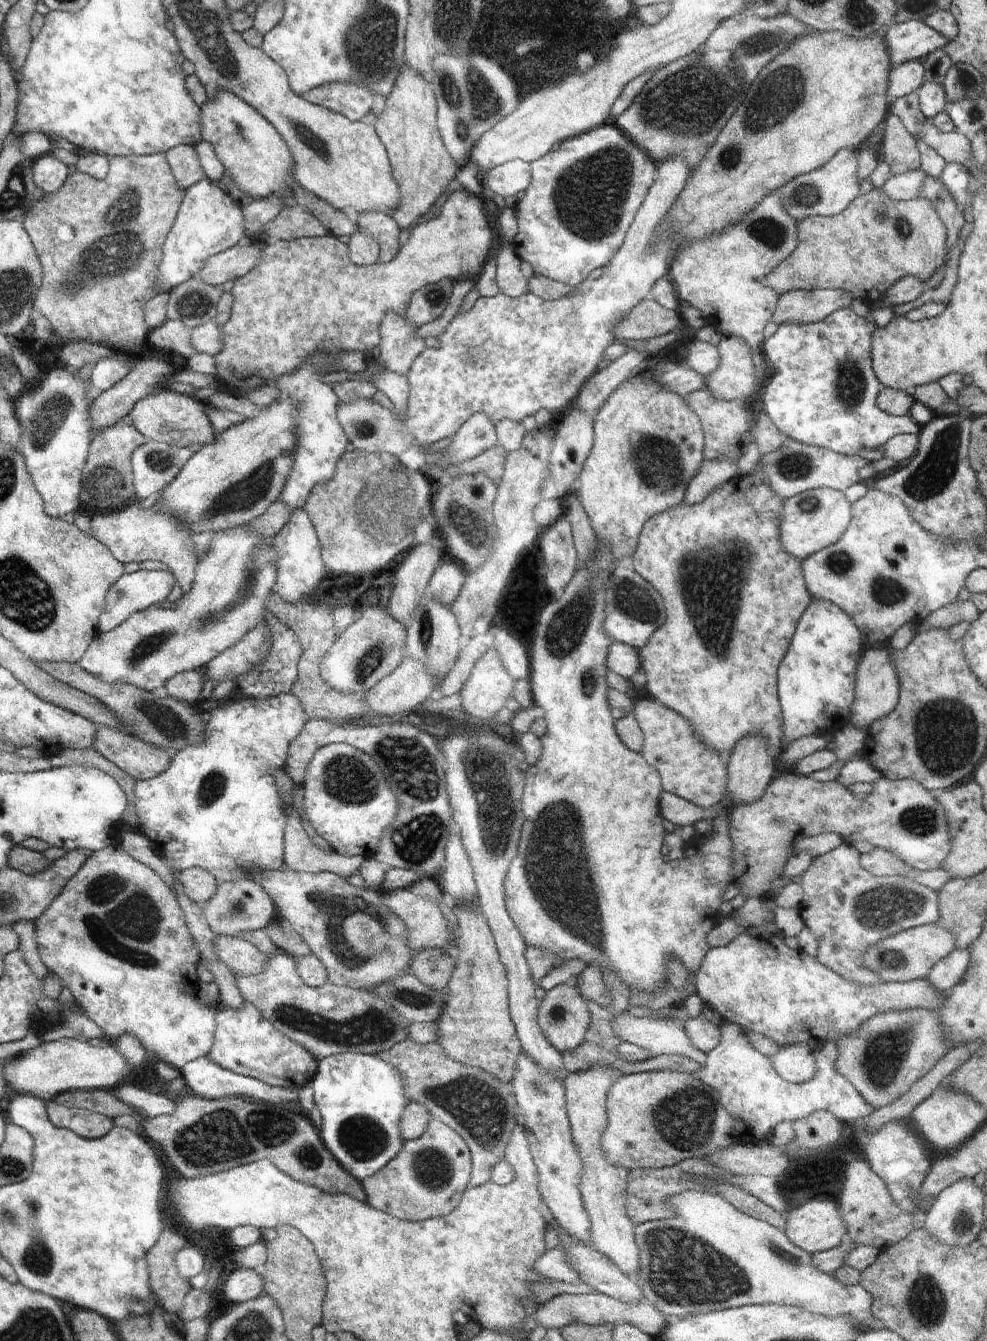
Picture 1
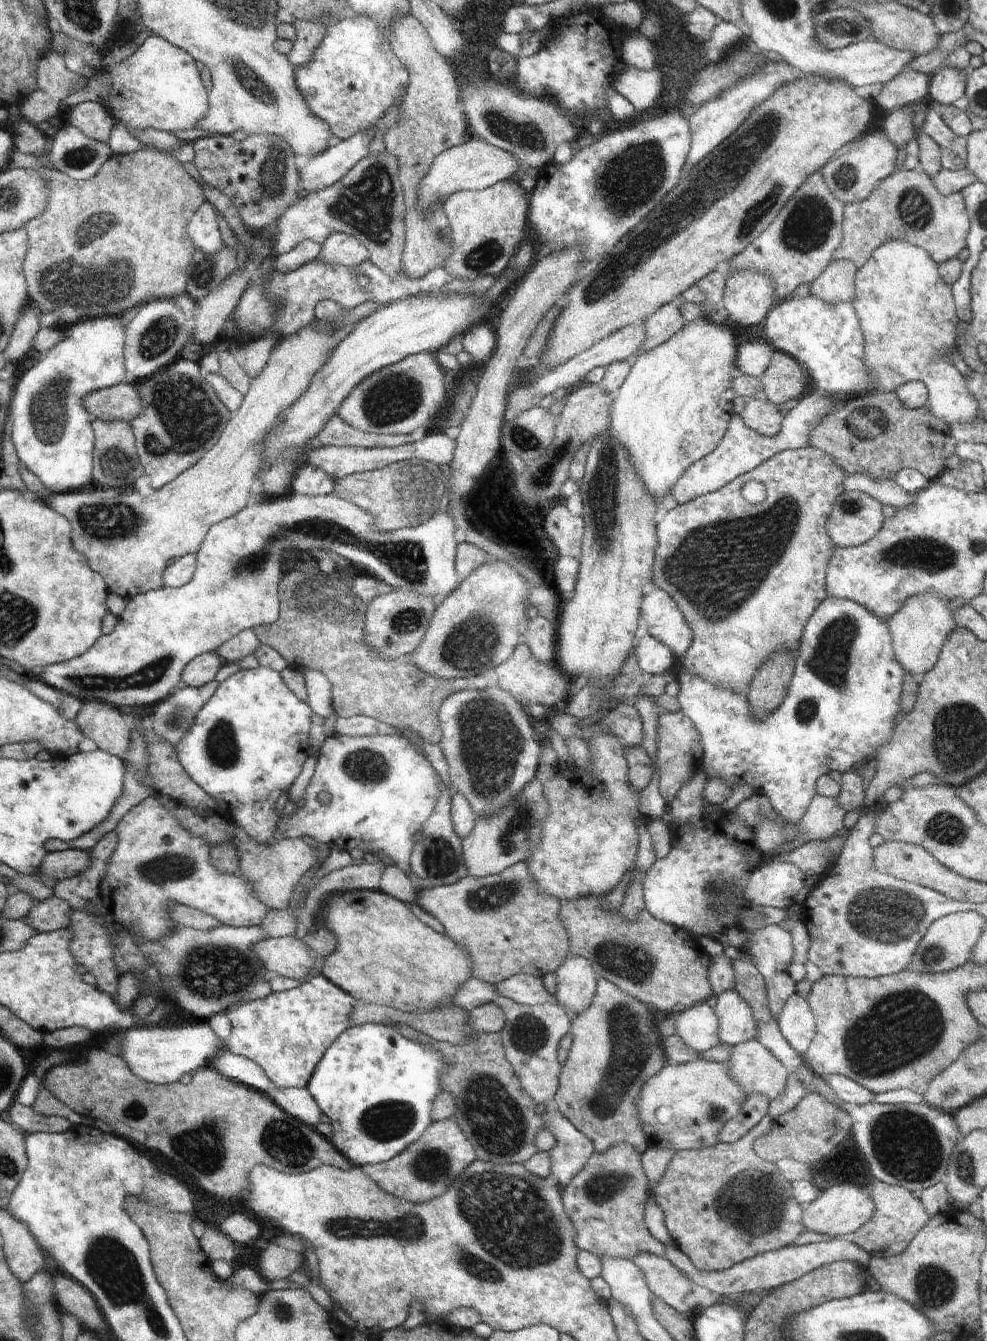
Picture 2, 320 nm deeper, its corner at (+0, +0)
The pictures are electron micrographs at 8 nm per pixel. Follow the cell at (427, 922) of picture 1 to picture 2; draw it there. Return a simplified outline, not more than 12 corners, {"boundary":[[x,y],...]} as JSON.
{"boundary":[[524,861],[416,903],[496,985],[570,956],[560,900]]}

